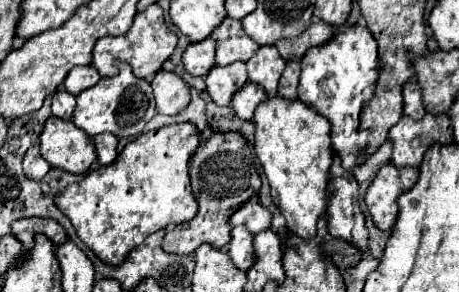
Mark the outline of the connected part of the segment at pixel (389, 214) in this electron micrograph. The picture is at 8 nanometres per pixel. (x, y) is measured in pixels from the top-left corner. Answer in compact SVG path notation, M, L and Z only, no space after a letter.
M384 164L374 182L370 184L364 202L374 224L380 230L392 230L398 218L398 196L412 190L418 180L416 168L396 168L394 164Z

